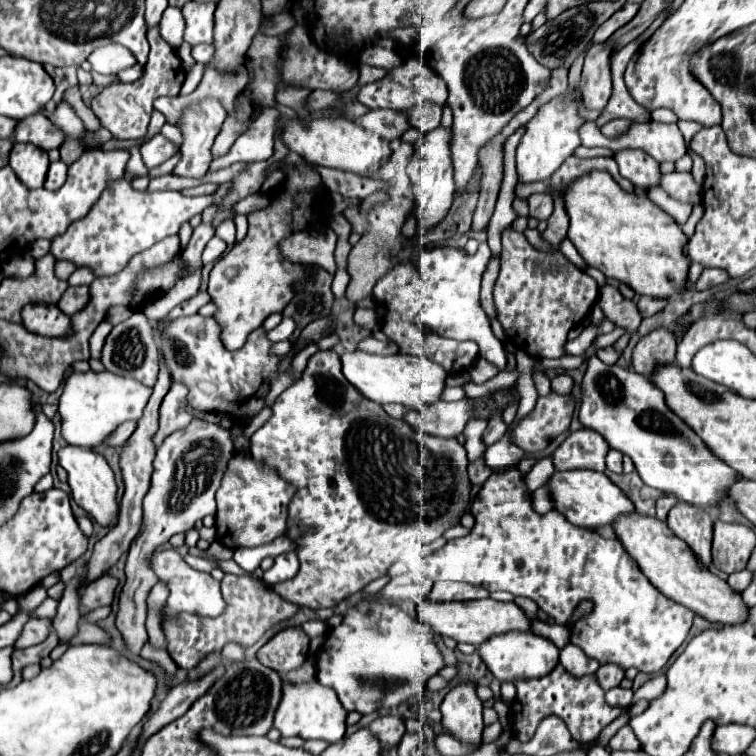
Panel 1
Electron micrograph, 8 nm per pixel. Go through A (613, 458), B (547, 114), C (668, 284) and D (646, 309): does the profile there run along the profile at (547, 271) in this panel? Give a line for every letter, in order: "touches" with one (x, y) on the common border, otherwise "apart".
A: apart
B: touches (559, 165)
C: touches (583, 176)
D: apart

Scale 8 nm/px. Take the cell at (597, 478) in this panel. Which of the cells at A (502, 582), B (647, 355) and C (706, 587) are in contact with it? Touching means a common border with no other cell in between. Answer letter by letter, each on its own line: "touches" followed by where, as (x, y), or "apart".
A: touches (563, 515)
B: apart
C: touches (620, 514)

